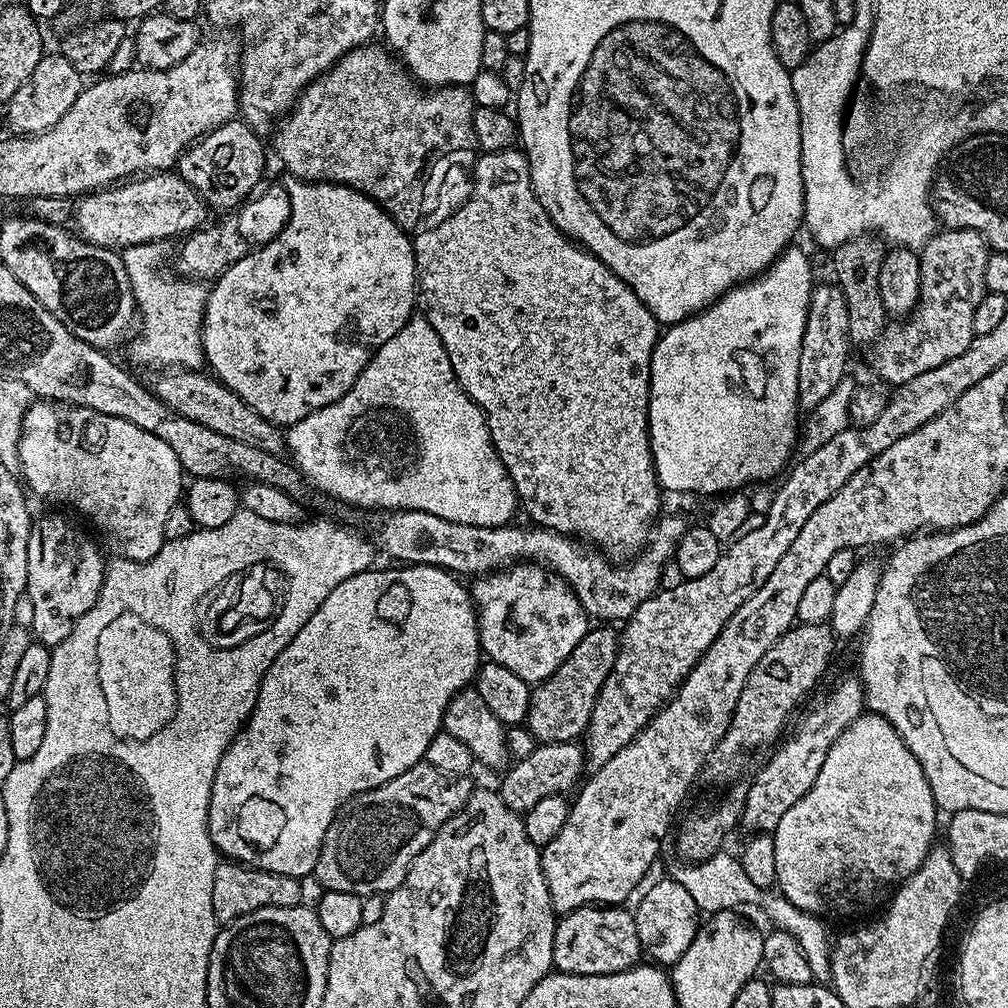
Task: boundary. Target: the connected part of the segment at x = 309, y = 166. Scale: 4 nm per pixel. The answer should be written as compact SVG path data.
M369 42L360 48L351 48L333 68L328 69L323 76L313 80L304 87L300 97L292 105L290 111L277 123L270 139L276 147L276 156L289 168L291 175L298 180L310 180L313 182L327 182L330 184L344 184L347 188L358 190L362 195L369 196L380 209L391 216L392 221L407 233L421 231L425 228L432 228L446 218L453 215L458 208L468 200L472 192L471 183L456 184L455 178L458 170L469 171L476 162L478 149L476 146L476 131L473 126L473 114L475 104L471 91L464 86L435 87L425 91L413 82L408 69L387 47L379 48L376 42Z

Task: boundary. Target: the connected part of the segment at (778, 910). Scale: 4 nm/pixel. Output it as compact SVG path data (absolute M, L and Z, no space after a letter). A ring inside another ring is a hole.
M721 850L706 860L688 862L692 868L696 868L696 872L692 872L692 884L682 884L682 886L692 888L692 892L696 892L696 896L692 899L698 910L709 916L719 912L716 904L724 904L727 911L733 911L740 906L738 904L760 903L765 916L773 923L772 926L777 931L790 933L799 942L810 965L813 981L827 985L831 981L832 974L832 942L830 936L828 940L828 934L819 921L821 919L815 913L799 910L779 892L755 886L744 873L739 857L727 852ZM700 872L708 872L708 876L700 876Z

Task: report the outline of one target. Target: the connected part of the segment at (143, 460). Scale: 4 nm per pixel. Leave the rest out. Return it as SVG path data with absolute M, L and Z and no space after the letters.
M36 402L25 414L21 426L20 456L20 474L27 491L44 502L53 500L77 508L102 534L111 555L144 563L165 544L166 522L170 510L179 503L184 471L174 450L154 434L125 419L67 402Z

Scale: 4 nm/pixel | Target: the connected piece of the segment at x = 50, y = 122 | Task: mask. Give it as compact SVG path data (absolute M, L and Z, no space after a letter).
M45 54L41 56L38 66L34 66L34 74L18 86L18 90L8 99L8 124L17 136L35 136L37 132L50 130L70 106L74 106L74 98L78 98L82 87L82 74L63 54Z

